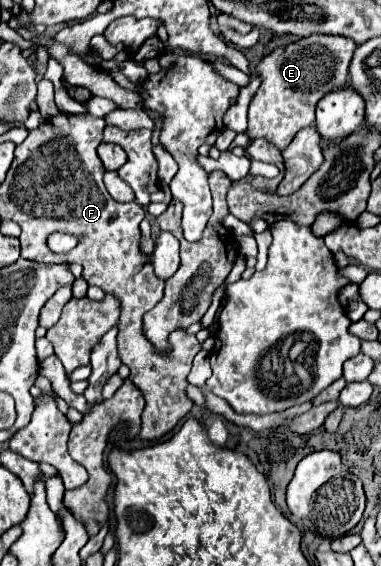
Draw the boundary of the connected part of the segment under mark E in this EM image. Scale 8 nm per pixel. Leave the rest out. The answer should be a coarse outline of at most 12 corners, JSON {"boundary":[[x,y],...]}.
{"boundary":[[309,36],[265,56],[247,136],[283,150],[345,86],[357,44]]}

